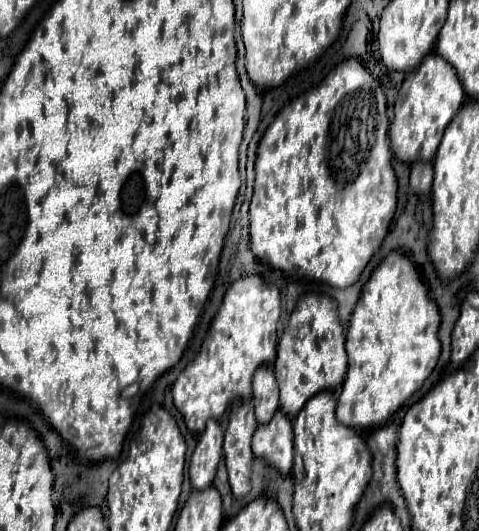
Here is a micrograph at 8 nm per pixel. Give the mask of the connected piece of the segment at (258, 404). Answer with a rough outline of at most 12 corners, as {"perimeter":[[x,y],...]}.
{"perimeter":[[269,366],[255,372],[253,404],[259,424],[279,410],[279,388]]}

